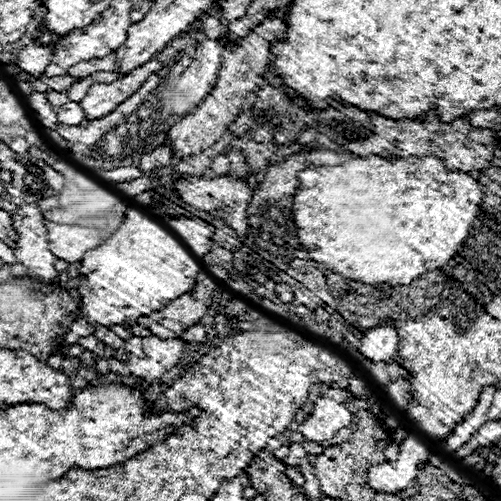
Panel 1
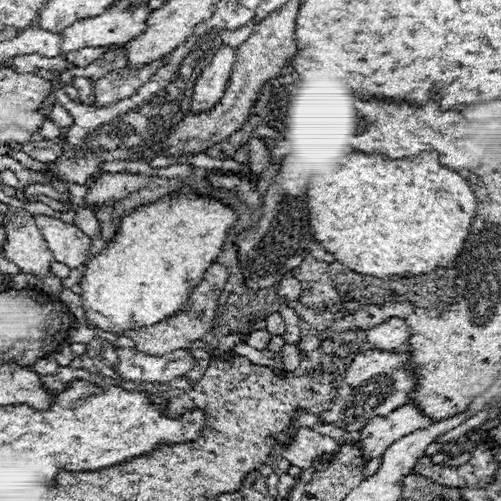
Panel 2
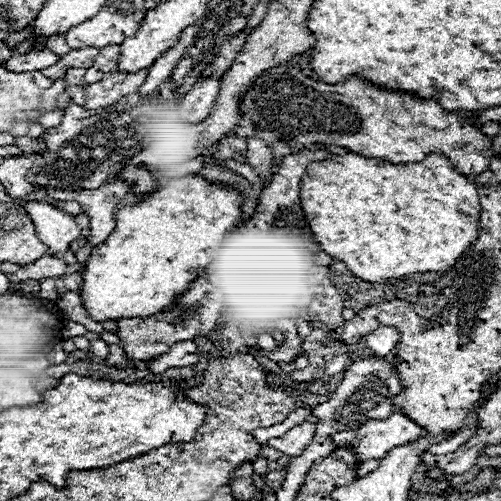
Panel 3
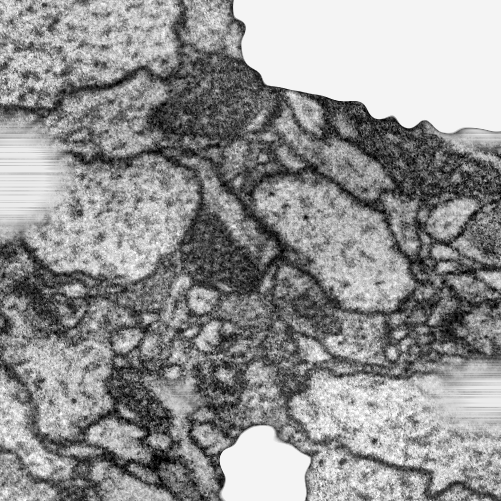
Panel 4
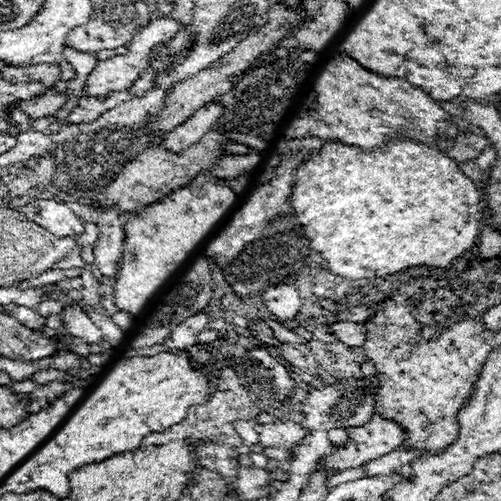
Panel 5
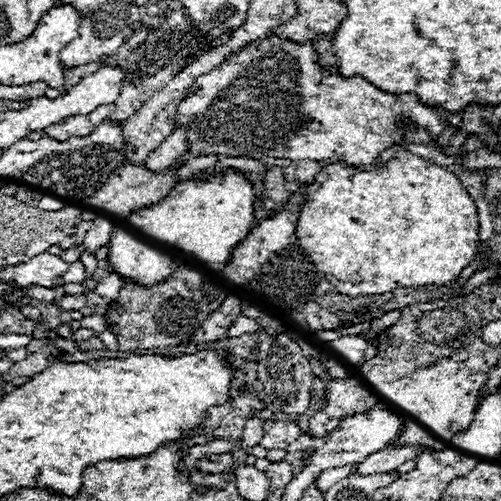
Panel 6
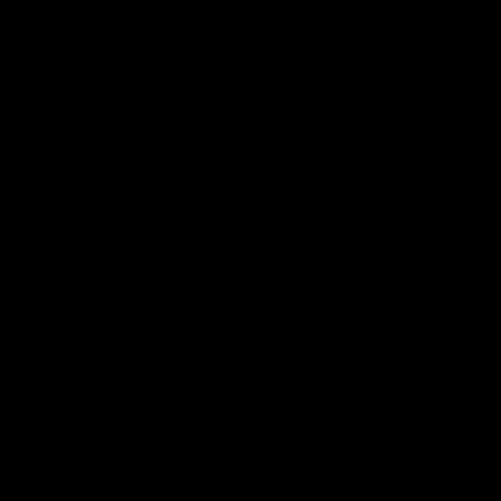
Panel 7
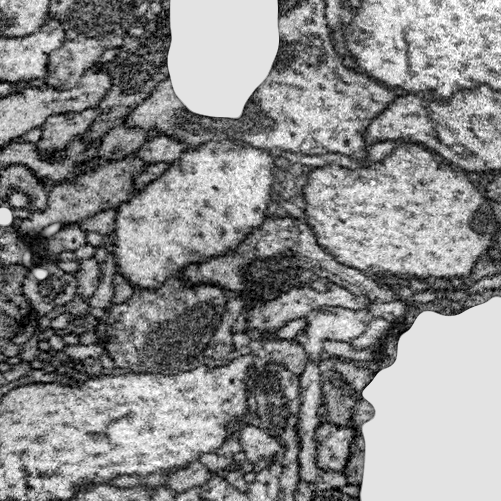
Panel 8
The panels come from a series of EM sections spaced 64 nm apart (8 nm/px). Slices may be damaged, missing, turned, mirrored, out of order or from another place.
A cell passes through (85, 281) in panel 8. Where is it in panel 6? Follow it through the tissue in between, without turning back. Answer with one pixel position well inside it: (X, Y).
(101, 230)

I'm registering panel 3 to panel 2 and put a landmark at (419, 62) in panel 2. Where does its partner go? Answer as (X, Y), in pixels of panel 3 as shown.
(418, 64)

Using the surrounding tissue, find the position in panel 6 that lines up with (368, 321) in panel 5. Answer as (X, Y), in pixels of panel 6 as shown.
(372, 339)

